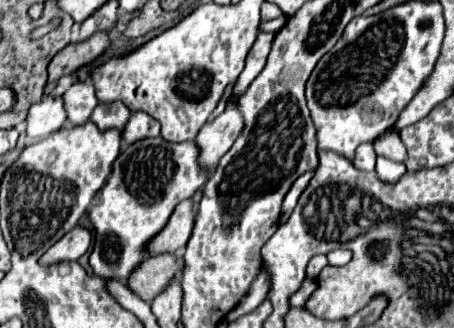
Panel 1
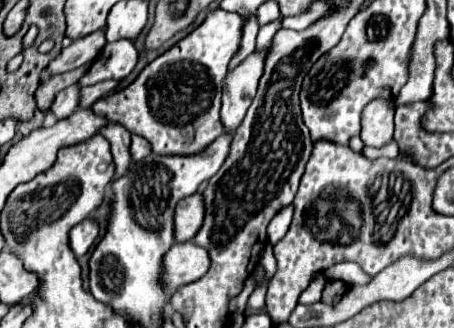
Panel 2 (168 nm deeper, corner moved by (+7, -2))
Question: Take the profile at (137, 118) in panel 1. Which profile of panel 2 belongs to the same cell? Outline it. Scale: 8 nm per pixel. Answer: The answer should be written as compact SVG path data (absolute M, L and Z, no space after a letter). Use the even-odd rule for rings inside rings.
M133 135L131 139L131 155L135 161L143 161L147 155L151 155L151 147L147 139L141 139L139 135Z

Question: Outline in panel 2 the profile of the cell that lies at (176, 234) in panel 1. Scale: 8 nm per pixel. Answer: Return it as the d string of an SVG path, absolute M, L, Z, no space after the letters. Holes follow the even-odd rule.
M195 193L185 197L181 203L177 203L175 209L175 227L177 227L177 243L181 241L191 241L197 231L203 225L203 217L205 217L205 203L203 203L203 195Z

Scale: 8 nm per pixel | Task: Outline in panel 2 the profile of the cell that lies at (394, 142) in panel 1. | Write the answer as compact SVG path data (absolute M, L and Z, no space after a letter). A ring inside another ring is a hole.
M373 99L361 115L361 139L365 145L381 147L393 137L393 113L395 103L385 99Z

